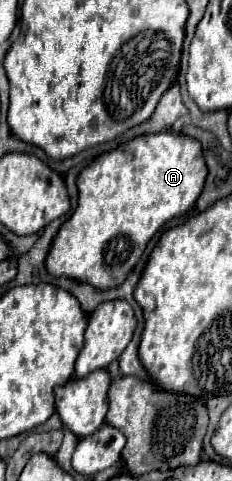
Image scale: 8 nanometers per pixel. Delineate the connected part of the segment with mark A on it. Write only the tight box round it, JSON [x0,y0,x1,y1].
[47,130,207,290]

